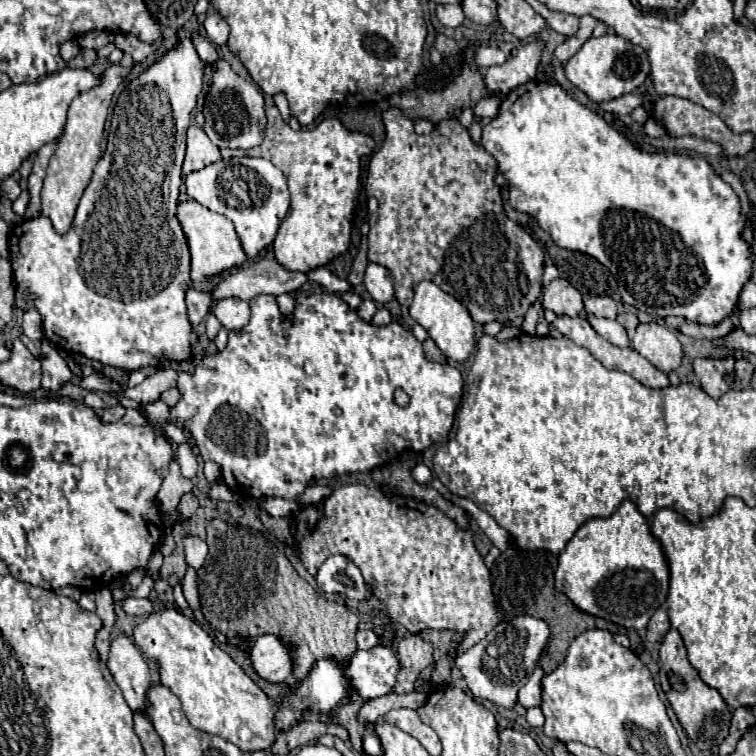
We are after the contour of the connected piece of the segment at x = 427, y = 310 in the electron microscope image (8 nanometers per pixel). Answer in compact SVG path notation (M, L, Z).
M422 281L418 287L416 287L416 293L414 293L414 301L410 305L410 315L416 323L420 323L430 339L434 339L434 343L440 347L440 351L450 359L450 361L456 361L456 363L464 363L476 341L474 341L474 321L466 309L466 305L462 305L460 301L456 301L452 295L444 293L436 283L432 281Z

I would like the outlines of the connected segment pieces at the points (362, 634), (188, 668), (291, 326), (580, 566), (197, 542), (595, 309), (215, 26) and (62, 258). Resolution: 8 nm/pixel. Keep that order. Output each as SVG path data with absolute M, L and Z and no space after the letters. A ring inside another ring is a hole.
M370 629L358 631L358 633L356 633L356 645L358 645L358 649L372 649L372 647L378 645L378 637L376 637L376 633L370 631Z
M172 607L160 609L134 627L132 639L146 657L158 663L160 683L180 699L188 721L196 729L232 741L242 751L258 751L274 743L274 705L196 621Z
M318 293L318 295L298 295L294 305L294 313L292 313L292 321L290 317L282 315L276 299L272 295L258 295L250 301L252 305L252 319L250 323L240 329L240 331L230 331L228 335L228 343L224 347L224 351L216 351L206 355L194 369L194 373L178 373L178 391L180 391L180 401L170 407L170 423L174 423L180 429L190 431L190 435L196 439L202 455L206 455L206 461L216 461L222 467L222 477L226 481L226 485L238 493L238 495L246 495L246 497L282 497L282 499L298 499L304 489L308 487L310 479L318 479L322 477L322 473L326 471L326 479L332 479L336 475L344 475L344 473L354 473L354 471L362 471L368 473L384 463L388 463L394 455L398 457L400 453L408 451L412 447L414 453L422 453L426 451L430 445L442 441L454 423L454 413L456 407L460 403L462 397L462 375L456 367L448 365L448 363L434 363L430 359L426 359L422 343L414 339L414 335L410 331L406 331L400 323L390 323L384 327L378 325L370 325L364 323L356 311L342 301L342 297L338 293ZM402 387L408 393L409 404L401 407L394 403L394 389Z
M628 499L614 515L586 521L560 553L556 569L556 589L578 609L626 629L648 625L652 613L666 603L668 585L670 569L662 545L648 529L648 519Z
M186 535L184 537L184 555L186 555L186 563L194 569L200 569L206 555L208 555L208 545L194 535Z
M590 297L584 303L586 313L592 313L596 317L604 317L604 319L616 319L618 309L616 309L616 301L612 297Z
M210 13L204 21L204 29L206 29L206 35L212 43L216 45L226 45L228 41L228 33L230 33L230 27L228 23L218 15L218 13Z
M182 39L176 49L168 51L120 93L114 107L118 125L108 133L108 147L94 167L92 181L80 199L70 231L66 235L56 233L48 217L26 219L20 227L12 229L8 243L18 287L16 307L26 309L26 299L32 299L42 315L44 337L56 347L128 371L144 365L156 367L160 357L178 363L190 359L196 341L184 303L184 295L192 285L190 251L176 217L176 207L182 185L186 129L200 89L200 57L192 41Z

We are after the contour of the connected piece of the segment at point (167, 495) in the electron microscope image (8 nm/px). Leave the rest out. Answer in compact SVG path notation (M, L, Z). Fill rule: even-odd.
M176 461L170 463L170 473L168 477L164 479L160 491L158 491L158 503L160 503L160 509L164 513L170 515L172 523L182 523L180 519L180 513L178 513L178 503L182 499L184 493L190 493L194 489L194 483L184 479L182 473L180 473L180 467Z

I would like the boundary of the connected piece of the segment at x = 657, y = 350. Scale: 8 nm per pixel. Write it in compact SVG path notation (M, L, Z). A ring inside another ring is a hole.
M640 323L632 347L664 373L678 369L682 361L682 343L668 327L658 323Z

